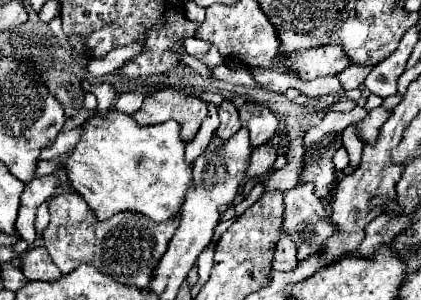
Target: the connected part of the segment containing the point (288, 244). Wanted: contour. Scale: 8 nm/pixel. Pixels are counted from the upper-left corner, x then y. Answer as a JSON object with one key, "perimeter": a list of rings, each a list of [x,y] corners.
{"perimeter":[[[282,231],[276,251],[274,251],[272,267],[276,271],[290,271],[296,267],[296,263],[298,263],[298,259],[296,259],[296,245],[292,241],[292,235],[288,231]]]}

